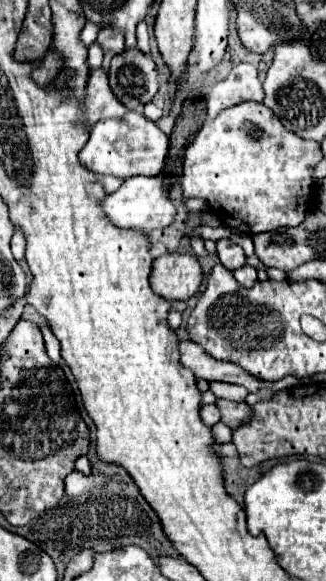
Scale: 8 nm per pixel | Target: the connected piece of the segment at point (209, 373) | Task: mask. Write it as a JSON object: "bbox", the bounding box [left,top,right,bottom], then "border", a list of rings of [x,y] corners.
{"bbox":[180,340,298,392],"border":[[[190,340],[180,342],[180,364],[190,368],[196,378],[204,378],[208,382],[222,380],[222,382],[230,382],[230,384],[240,384],[240,386],[246,386],[250,392],[256,392],[260,388],[284,390],[284,388],[290,388],[290,386],[298,384],[298,380],[292,378],[292,376],[288,376],[288,378],[284,378],[284,380],[280,380],[276,384],[264,384],[264,382],[256,380],[254,376],[246,374],[236,364],[214,360],[212,356],[208,356],[200,346],[196,346]]]}

